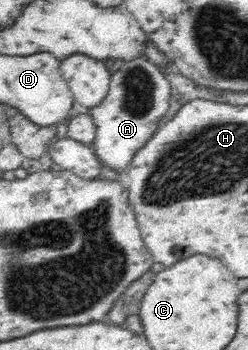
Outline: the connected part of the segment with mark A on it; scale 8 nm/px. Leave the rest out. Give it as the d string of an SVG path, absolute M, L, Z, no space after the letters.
M144 57L131 59L112 73L107 95L88 114L94 123L94 138L89 144L101 167L121 175L131 167L135 154L151 139L170 104L170 81L166 74Z

